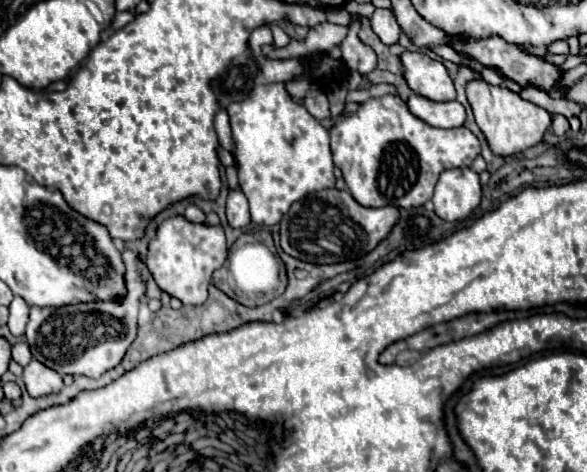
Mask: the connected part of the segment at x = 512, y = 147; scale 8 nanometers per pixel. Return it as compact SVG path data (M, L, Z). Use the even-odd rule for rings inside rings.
M474 78L466 84L466 96L474 110L476 124L484 132L494 154L510 156L510 154L522 152L526 148L532 148L534 144L538 144L542 140L544 132L550 126L550 114L546 110L520 98L520 94L516 94L508 88L502 88L502 86L492 86L492 84L484 82L482 78Z

